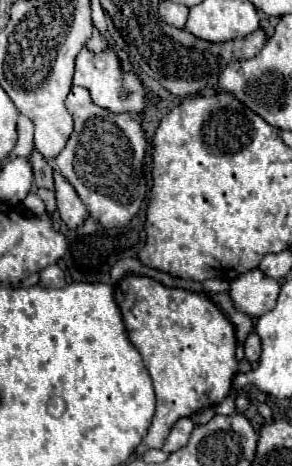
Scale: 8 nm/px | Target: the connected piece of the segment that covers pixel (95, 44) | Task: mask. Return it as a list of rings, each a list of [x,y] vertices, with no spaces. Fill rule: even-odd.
[[[93,26],[93,36],[91,36],[89,42],[85,44],[85,48],[87,48],[89,52],[103,52],[103,50],[107,48],[107,44],[109,44],[109,40]]]

